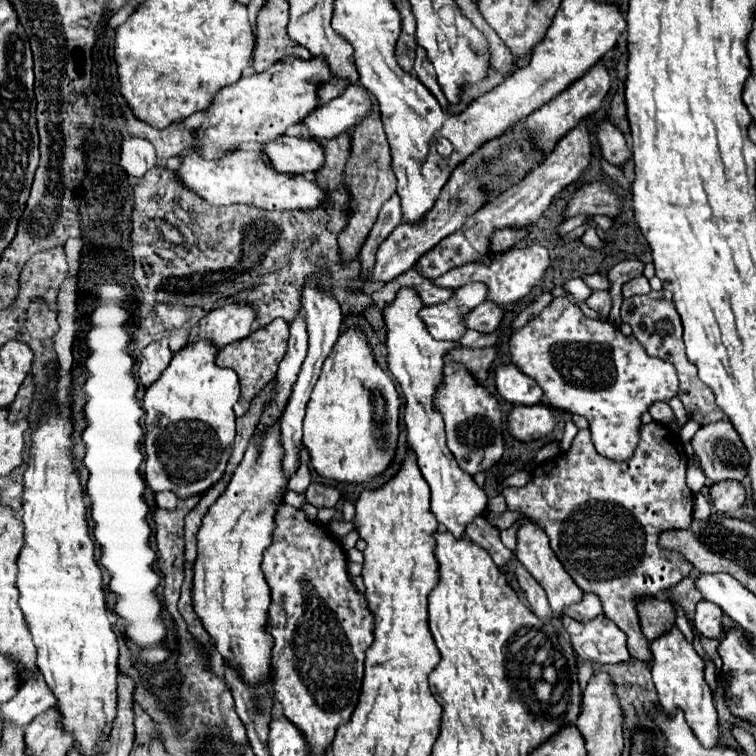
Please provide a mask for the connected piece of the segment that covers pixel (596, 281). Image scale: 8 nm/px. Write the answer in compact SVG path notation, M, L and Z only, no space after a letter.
M591 274L591 276L583 276L583 282L591 288L591 290L607 290L609 288L609 282L607 278L603 276L597 276L597 274Z

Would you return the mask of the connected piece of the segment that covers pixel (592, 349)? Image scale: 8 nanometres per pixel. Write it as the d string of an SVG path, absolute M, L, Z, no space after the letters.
M555 298L527 326L513 332L509 352L513 364L539 382L549 404L589 420L597 452L611 460L631 458L639 440L641 414L653 402L673 398L679 386L671 364L651 358L635 336L627 338L619 328L587 318L567 298Z

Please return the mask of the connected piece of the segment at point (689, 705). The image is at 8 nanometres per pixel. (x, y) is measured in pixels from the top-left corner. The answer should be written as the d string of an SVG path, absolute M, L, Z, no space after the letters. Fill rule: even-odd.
M671 628L671 632L657 638L651 644L651 652L653 652L653 668L651 668L653 682L655 682L663 712L669 716L675 716L677 710L681 710L685 714L689 728L697 736L697 740L705 748L717 748L721 730L717 722L717 710L713 706L711 688L703 676L701 656L695 652L695 648L685 640L685 636L677 628Z

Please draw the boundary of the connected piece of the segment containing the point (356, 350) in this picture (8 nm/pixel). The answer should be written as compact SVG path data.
M359 326L343 330L323 364L303 420L303 444L311 454L311 468L323 478L351 484L381 474L397 450L399 406L399 392L377 364L367 334Z

